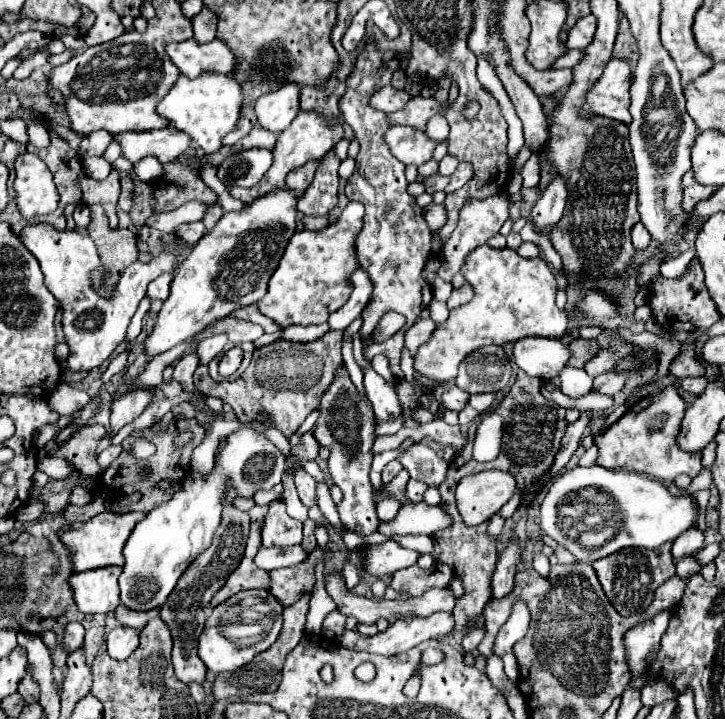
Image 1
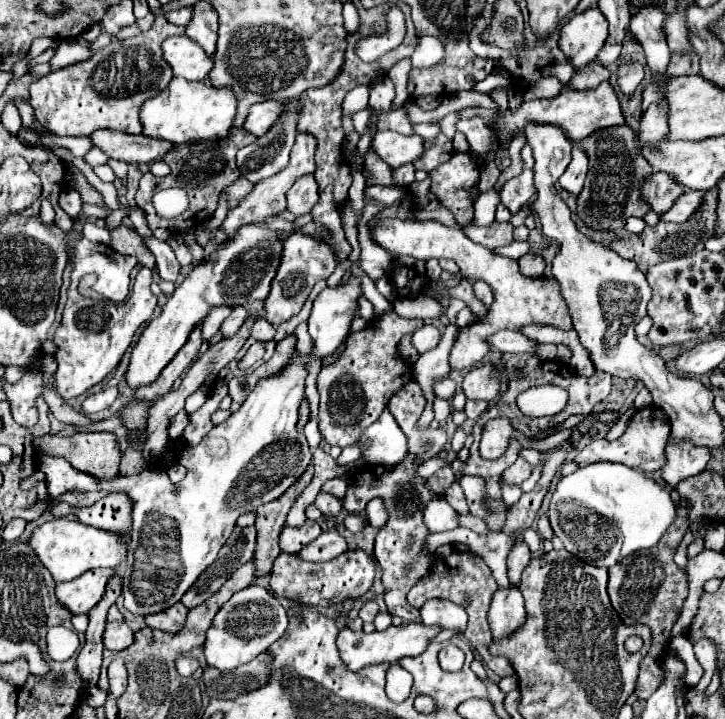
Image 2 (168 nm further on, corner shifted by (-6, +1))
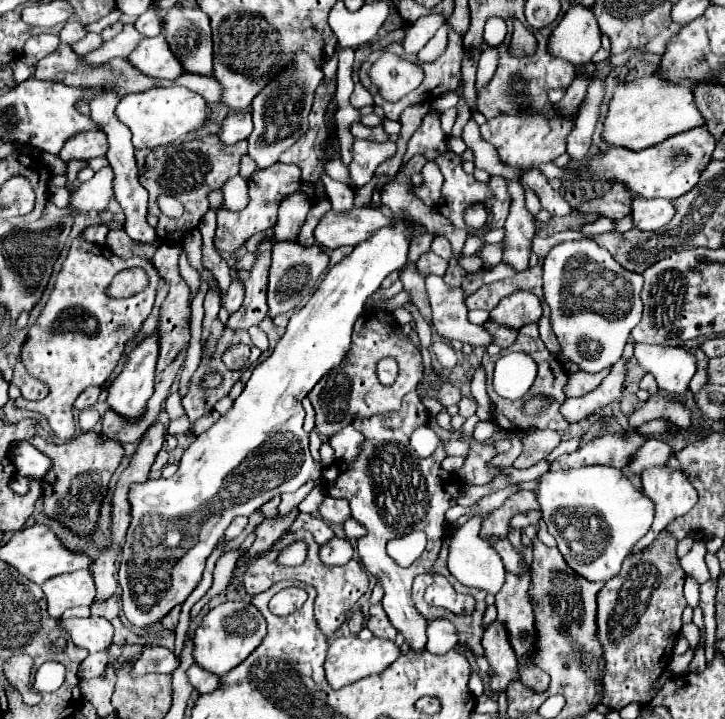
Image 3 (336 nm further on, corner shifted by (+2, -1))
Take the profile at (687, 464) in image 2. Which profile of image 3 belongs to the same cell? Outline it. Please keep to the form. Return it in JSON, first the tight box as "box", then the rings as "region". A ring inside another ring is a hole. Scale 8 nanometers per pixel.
{"box":[633,465,697,553],"region":[[[667,465],[649,467],[641,473],[641,481],[645,495],[657,505],[657,515],[649,533],[633,547],[633,553],[649,547],[675,517],[685,515],[697,503],[697,491],[681,469],[671,469]]]}

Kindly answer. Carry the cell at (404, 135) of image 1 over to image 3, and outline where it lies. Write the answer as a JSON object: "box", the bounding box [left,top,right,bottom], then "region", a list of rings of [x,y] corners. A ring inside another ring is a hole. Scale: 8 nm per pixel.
{"box":[349,139,397,187],"region":[[[359,139],[353,143],[353,163],[349,165],[349,175],[357,187],[363,187],[371,181],[375,169],[393,157],[397,151],[397,145],[393,141],[377,143],[377,141],[365,141]]]}

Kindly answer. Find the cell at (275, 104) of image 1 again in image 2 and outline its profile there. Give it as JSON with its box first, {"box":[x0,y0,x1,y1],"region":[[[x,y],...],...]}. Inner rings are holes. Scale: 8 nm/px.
{"box":[243,101,281,137],"region":[[[263,101],[251,105],[243,129],[253,133],[255,137],[261,137],[269,131],[269,127],[277,121],[279,115],[281,115],[281,101]]]}

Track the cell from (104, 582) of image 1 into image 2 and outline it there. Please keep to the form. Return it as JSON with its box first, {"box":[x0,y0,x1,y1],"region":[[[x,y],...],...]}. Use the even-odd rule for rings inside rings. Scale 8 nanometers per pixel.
{"box":[55,569,113,615],"region":[[[91,569],[73,581],[59,583],[55,587],[55,595],[61,601],[61,605],[69,609],[73,615],[89,613],[89,609],[97,605],[103,597],[105,585],[111,575],[113,569]]]}

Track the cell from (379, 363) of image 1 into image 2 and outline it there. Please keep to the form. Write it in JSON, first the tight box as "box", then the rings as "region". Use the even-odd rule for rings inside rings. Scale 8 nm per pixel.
{"box":[361,409,407,465],"region":[[[385,409],[381,417],[361,435],[361,461],[369,465],[397,465],[407,453],[407,439],[397,421]]]}

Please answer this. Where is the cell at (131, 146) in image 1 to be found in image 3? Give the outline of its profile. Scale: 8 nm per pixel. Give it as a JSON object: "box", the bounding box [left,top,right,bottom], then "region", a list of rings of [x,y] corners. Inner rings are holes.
{"box":[59,131,107,161],"region":[[[87,131],[87,133],[75,135],[73,139],[69,139],[69,143],[65,143],[59,155],[65,161],[105,157],[107,155],[107,135],[103,131]]]}

